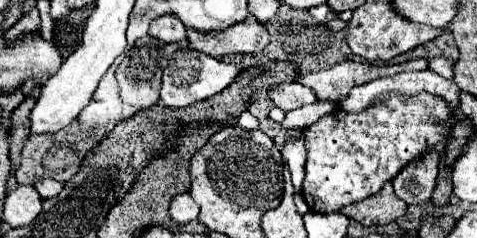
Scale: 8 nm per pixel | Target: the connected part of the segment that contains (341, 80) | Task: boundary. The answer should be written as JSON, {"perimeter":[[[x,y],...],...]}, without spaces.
{"perimeter":[[[408,60],[402,64],[394,66],[372,66],[372,64],[362,64],[362,62],[340,62],[334,64],[332,68],[320,70],[320,72],[308,72],[308,74],[298,74],[296,82],[306,84],[312,88],[318,96],[318,100],[332,100],[332,102],[342,102],[348,92],[374,78],[382,76],[394,76],[404,70],[426,70],[428,60]]]}

